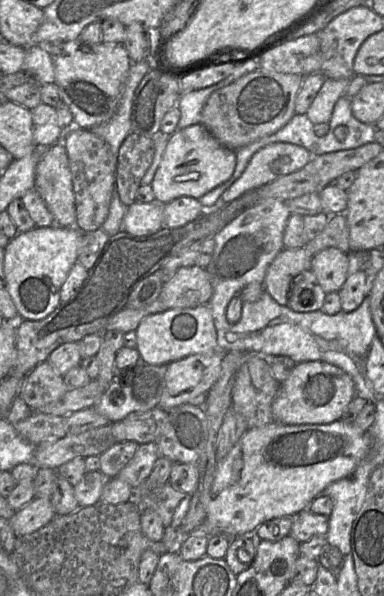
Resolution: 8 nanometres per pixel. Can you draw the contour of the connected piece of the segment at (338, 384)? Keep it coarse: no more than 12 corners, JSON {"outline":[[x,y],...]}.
{"outline":[[297,363],[272,402],[274,421],[329,424],[355,396],[352,377]]}

